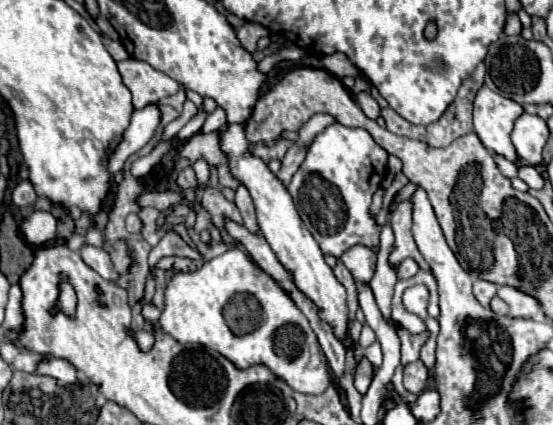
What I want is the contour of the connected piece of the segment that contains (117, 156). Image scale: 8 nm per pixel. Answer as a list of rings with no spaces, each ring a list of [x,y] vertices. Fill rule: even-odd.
[[[148,104],[142,110],[134,110],[130,126],[124,132],[124,140],[110,154],[110,172],[116,174],[124,166],[124,162],[130,154],[134,154],[142,146],[146,146],[150,142],[150,138],[154,136],[154,132],[158,130],[158,126],[160,126],[158,104]]]

